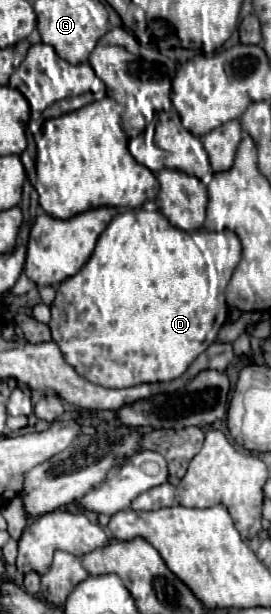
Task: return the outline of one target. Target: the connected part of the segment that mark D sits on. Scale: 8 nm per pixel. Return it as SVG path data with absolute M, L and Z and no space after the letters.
M135 208L135 210L121 212L111 220L107 230L99 236L97 246L95 246L91 258L87 260L87 264L75 276L71 276L69 280L63 280L59 284L57 296L51 304L51 322L49 322L53 340L61 348L65 360L75 368L75 372L79 372L79 376L83 376L85 380L89 380L93 384L105 386L105 388L131 388L131 386L139 386L139 384L147 384L147 382L175 380L191 366L191 362L201 352L205 352L215 342L221 326L227 322L227 304L223 304L225 302L223 292L225 292L225 286L231 280L231 274L233 274L235 266L239 264L239 260L241 260L241 242L239 242L235 232L230 230L221 232L199 230L199 232L189 234L189 232L184 232L169 224L169 220L159 210L149 212L143 208Z

